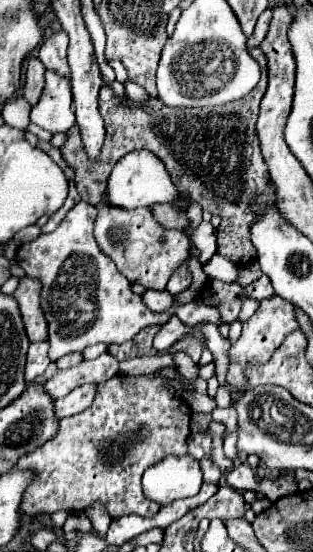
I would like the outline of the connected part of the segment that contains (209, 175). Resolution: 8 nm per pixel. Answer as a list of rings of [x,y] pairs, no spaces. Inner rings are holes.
[[[255,47],[251,55],[261,67],[261,79],[255,91],[219,107],[171,109],[159,103],[157,97],[151,97],[149,107],[143,107],[133,101],[119,101],[111,87],[103,85],[99,103],[107,135],[101,161],[91,163],[87,155],[83,155],[79,131],[75,131],[75,127],[67,131],[67,141],[61,147],[63,157],[75,169],[75,187],[81,199],[97,205],[99,195],[107,187],[107,177],[113,165],[129,151],[149,149],[165,163],[179,191],[187,191],[191,199],[197,201],[205,211],[221,215],[221,227],[217,227],[217,253],[235,265],[253,263],[257,259],[257,251],[251,243],[251,227],[257,221],[259,209],[277,205],[277,197],[267,193],[271,189],[271,181],[269,177],[263,177],[263,157],[259,151],[259,139],[255,135],[255,119],[267,87],[267,69],[259,47]]]

